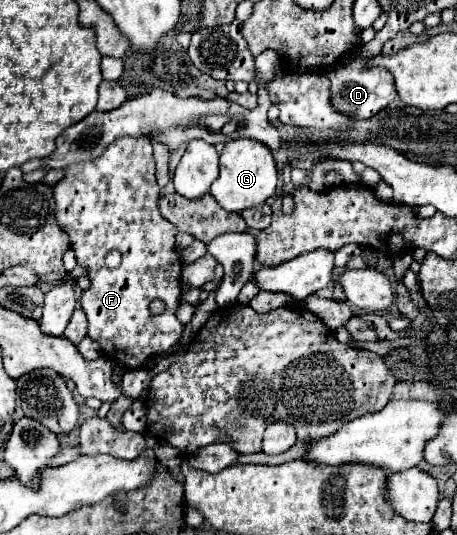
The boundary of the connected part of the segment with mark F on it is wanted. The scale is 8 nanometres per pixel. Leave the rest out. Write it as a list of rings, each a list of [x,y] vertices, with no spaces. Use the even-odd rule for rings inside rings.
[[[124,138],[116,140],[98,156],[98,160],[86,160],[86,164],[70,164],[64,168],[64,178],[52,186],[58,226],[70,236],[70,248],[76,254],[78,266],[82,266],[90,278],[90,288],[82,292],[80,306],[88,318],[88,336],[98,342],[116,366],[138,368],[152,354],[164,354],[174,348],[182,334],[182,324],[174,316],[180,300],[180,254],[174,248],[174,236],[178,228],[162,218],[158,212],[160,188],[154,176],[154,156],[148,138]],[[118,250],[122,260],[116,268],[108,268],[104,258],[108,252]],[[162,300],[166,310],[162,314],[150,312],[150,302]]]

